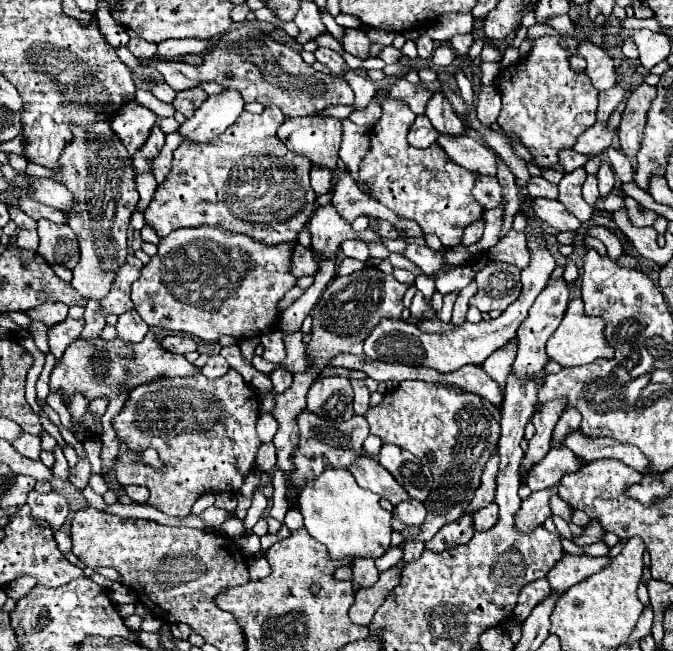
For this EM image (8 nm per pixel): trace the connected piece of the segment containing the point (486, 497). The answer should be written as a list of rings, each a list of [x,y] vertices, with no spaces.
[[[497,454],[491,456],[489,464],[485,466],[485,472],[481,478],[481,488],[475,490],[475,496],[473,496],[471,504],[465,508],[465,514],[475,514],[477,510],[489,506],[495,500],[495,486],[497,486],[495,478],[497,478]]]

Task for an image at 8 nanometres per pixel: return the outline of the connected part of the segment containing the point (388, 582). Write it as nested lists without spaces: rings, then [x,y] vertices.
[[[403,562],[381,572],[381,578],[377,580],[375,586],[361,588],[355,592],[355,602],[349,608],[349,618],[353,620],[353,624],[361,624],[361,626],[371,624],[375,610],[385,602],[385,598],[393,592],[393,588],[401,584],[401,570],[403,570]]]

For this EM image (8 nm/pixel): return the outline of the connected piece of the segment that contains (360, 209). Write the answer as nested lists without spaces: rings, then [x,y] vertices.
[[[349,172],[339,174],[337,184],[335,184],[335,194],[333,194],[333,206],[337,208],[337,212],[351,224],[357,216],[367,214],[367,216],[381,216],[383,220],[393,222],[395,216],[393,212],[389,212],[389,208],[385,208],[383,204],[377,204],[375,200],[369,200],[369,196],[365,196],[357,182],[351,178]]]

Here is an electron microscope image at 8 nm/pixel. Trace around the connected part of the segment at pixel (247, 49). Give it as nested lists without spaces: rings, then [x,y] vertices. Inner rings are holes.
[[[243,22],[241,28],[231,30],[223,36],[213,52],[207,52],[203,58],[203,66],[189,66],[185,62],[159,60],[159,58],[137,58],[141,66],[151,66],[163,74],[165,82],[173,90],[187,90],[191,86],[201,86],[201,82],[217,82],[221,86],[233,84],[239,90],[245,102],[259,102],[263,106],[279,106],[287,118],[309,116],[327,106],[335,104],[353,104],[353,90],[345,80],[333,80],[329,74],[315,72],[309,64],[301,60],[301,56],[287,48],[281,42],[275,42],[267,32],[255,28],[249,22]],[[227,72],[233,76],[227,78]]]

